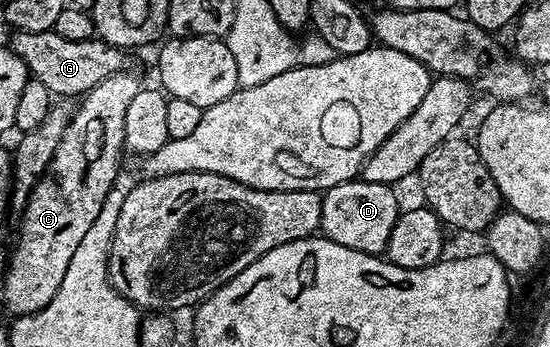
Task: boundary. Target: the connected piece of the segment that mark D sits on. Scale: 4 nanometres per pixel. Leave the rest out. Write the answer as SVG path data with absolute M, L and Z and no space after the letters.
M353 180L323 191L320 221L323 237L329 238L334 244L342 244L342 248L354 248L363 254L383 255L388 249L390 232L394 232L396 218L402 213L402 205L392 190L395 189L389 184Z

